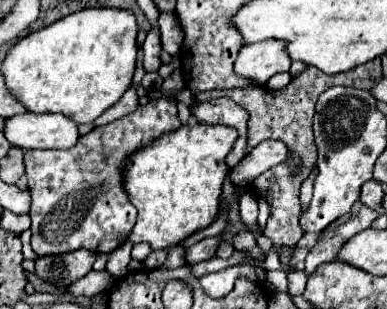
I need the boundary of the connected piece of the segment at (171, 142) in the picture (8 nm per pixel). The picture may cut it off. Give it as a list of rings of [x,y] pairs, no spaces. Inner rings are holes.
[[[197,123],[193,127],[181,125],[177,131],[169,131],[147,145],[139,147],[129,161],[125,163],[125,193],[129,201],[137,207],[137,223],[129,235],[131,243],[149,243],[151,249],[169,249],[179,241],[189,237],[191,233],[209,227],[219,211],[219,195],[223,181],[227,177],[229,167],[225,165],[225,157],[231,151],[237,139],[237,131],[225,125],[205,125]]]

